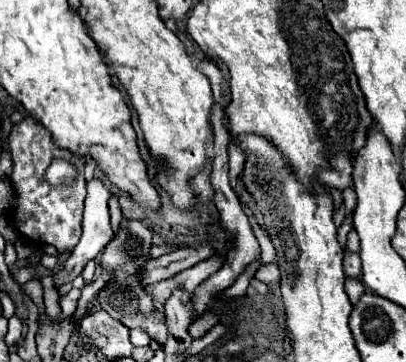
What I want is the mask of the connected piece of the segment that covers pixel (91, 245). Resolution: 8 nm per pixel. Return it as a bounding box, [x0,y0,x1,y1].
[54,180,114,286]

